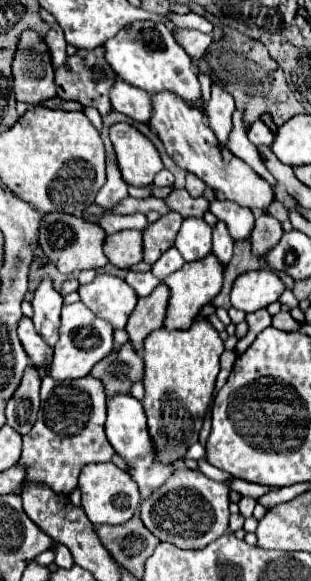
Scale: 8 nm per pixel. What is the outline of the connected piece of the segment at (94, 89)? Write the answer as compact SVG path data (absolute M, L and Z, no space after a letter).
M94 48L92 52L76 52L74 56L66 58L66 62L56 68L56 86L58 96L62 100L74 100L82 106L94 106L102 116L112 112L110 104L110 86L116 82L116 72L112 72L110 64L104 58L104 48Z

